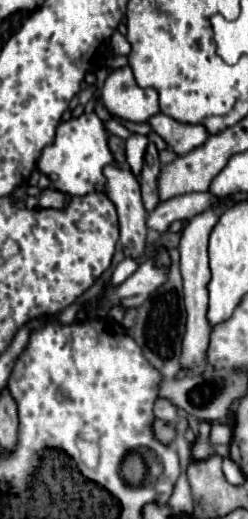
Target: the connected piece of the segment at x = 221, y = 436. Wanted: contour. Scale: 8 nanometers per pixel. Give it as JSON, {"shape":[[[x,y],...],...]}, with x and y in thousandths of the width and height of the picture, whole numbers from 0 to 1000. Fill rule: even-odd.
{"shape":[[[863,817],[847,848],[855,848],[855,855],[927,855],[935,825],[919,817]]]}

